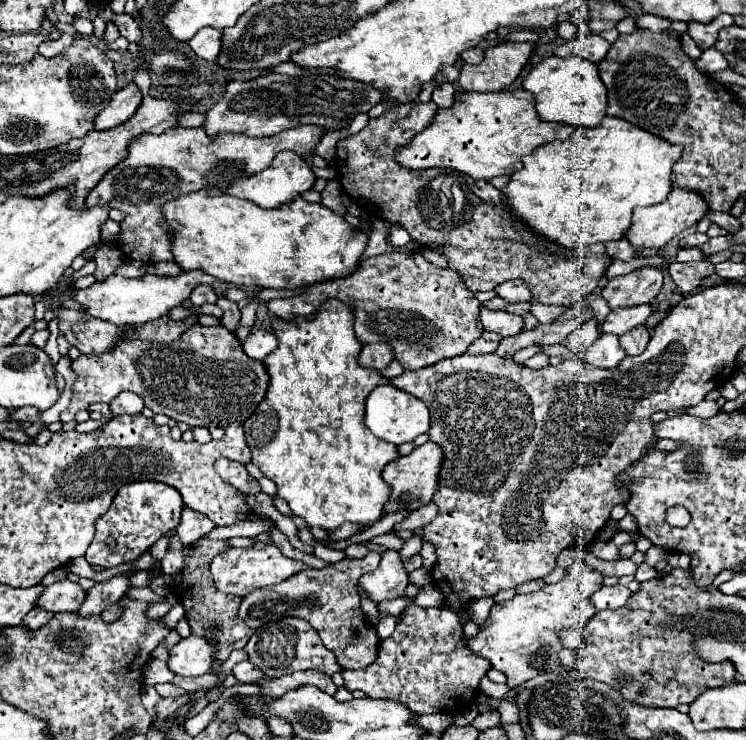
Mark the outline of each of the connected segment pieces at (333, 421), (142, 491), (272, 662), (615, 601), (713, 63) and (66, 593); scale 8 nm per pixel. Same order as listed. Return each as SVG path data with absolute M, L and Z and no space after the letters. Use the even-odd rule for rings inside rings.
M327 300L311 320L275 320L273 332L279 346L265 358L271 378L269 390L259 408L243 424L253 454L251 462L263 476L277 484L277 498L285 500L293 514L301 516L311 528L319 526L333 532L343 522L355 522L363 528L375 524L385 514L385 502L389 498L389 484L385 484L381 472L401 454L397 446L375 438L363 424L365 398L381 384L383 376L377 370L367 370L357 364L357 354L363 344L355 338L351 308L339 300Z
M131 482L123 486L117 492L111 508L97 520L95 538L85 554L87 562L93 566L111 568L123 562L137 560L145 550L153 546L153 542L157 542L163 534L169 534L171 530L177 528L181 510L183 500L179 492L163 482ZM109 536L115 538L115 548L107 544Z
M285 616L275 624L265 624L249 638L245 650L249 654L249 660L257 668L261 668L265 676L271 676L271 678L279 678L283 674L291 674L297 670L309 670L309 668L315 668L329 676L339 670L335 656L327 648L323 648L323 642L319 640L319 634L315 634L315 628L311 628L307 620L299 620L299 618Z
M615 584L615 586L601 586L591 596L591 600L597 610L605 610L605 608L621 608L629 596L631 596L631 590L627 586Z
M709 48L707 52L701 54L701 58L695 62L695 66L705 72L705 74L713 74L717 70L725 70L729 64L725 62L725 58L717 52L717 48Z
M61 580L43 590L37 604L49 612L77 612L85 600L85 590L79 582Z

